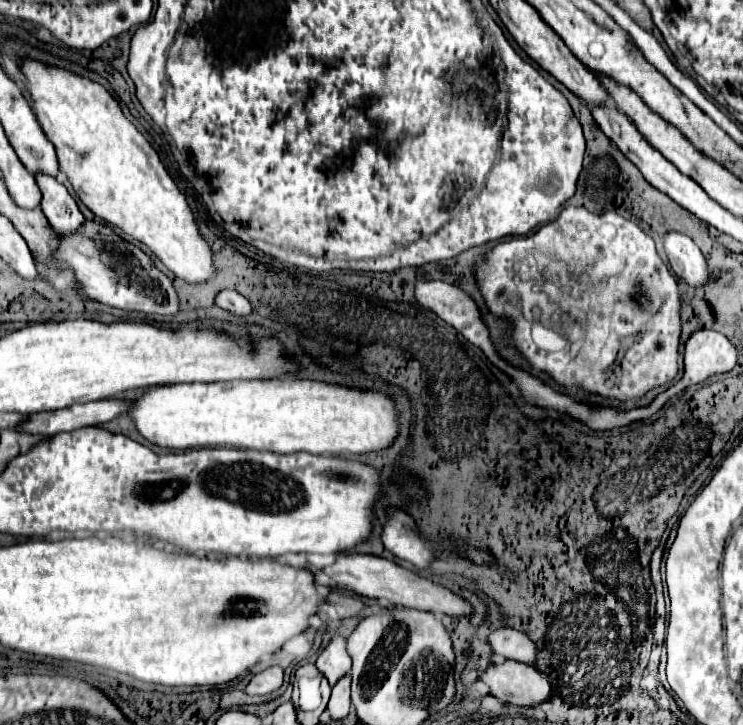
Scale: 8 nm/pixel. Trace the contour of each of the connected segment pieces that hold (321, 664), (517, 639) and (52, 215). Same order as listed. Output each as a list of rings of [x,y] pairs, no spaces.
[[[335,633],[315,663],[317,669],[329,679],[331,685],[335,685],[337,679],[341,679],[351,669],[351,659],[349,659],[345,641],[347,641],[345,635]]]
[[[501,627],[489,635],[489,645],[493,655],[513,659],[519,663],[533,663],[535,661],[535,643],[521,631],[511,627]]]
[[[35,175],[35,179],[43,193],[41,209],[49,219],[51,227],[59,235],[77,233],[77,229],[85,223],[85,217],[79,211],[75,199],[69,195],[69,191],[49,175]]]

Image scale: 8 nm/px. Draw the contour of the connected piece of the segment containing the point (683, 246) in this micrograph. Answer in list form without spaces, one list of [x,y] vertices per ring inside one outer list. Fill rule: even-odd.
[[[667,233],[663,241],[675,275],[695,289],[705,287],[709,283],[709,267],[701,249],[681,233]]]

